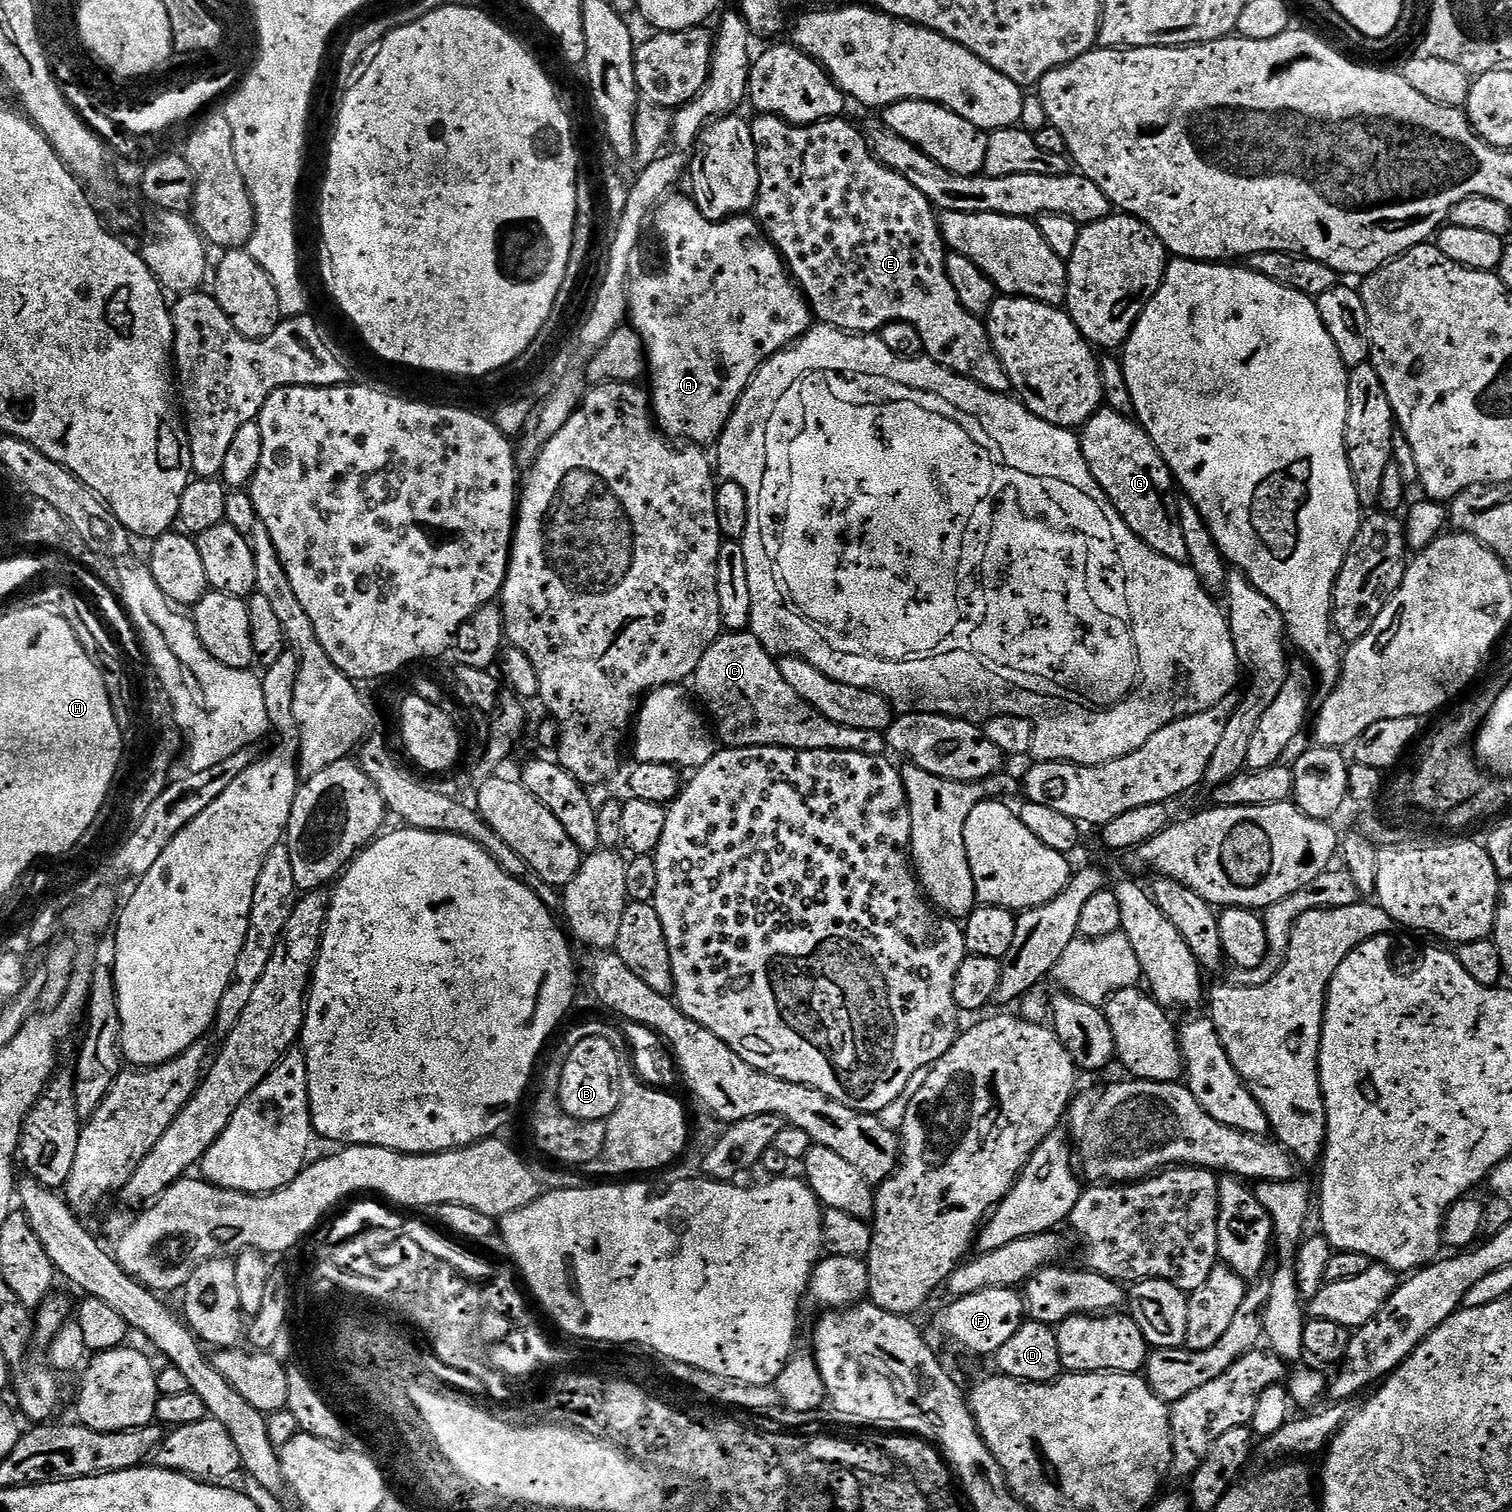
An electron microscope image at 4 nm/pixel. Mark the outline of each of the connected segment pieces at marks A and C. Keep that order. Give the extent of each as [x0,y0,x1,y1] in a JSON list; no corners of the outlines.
[[626,195,814,446],[690,631,886,756]]

